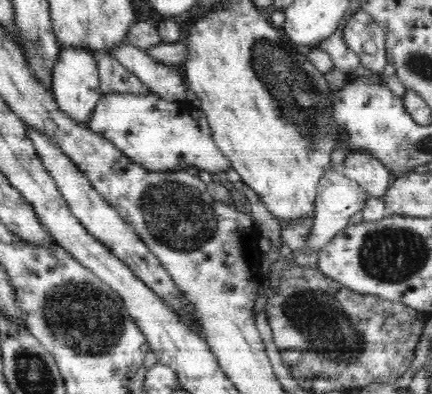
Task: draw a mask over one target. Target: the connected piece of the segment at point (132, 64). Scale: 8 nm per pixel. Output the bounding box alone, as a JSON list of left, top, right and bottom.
[95,42,187,102]

